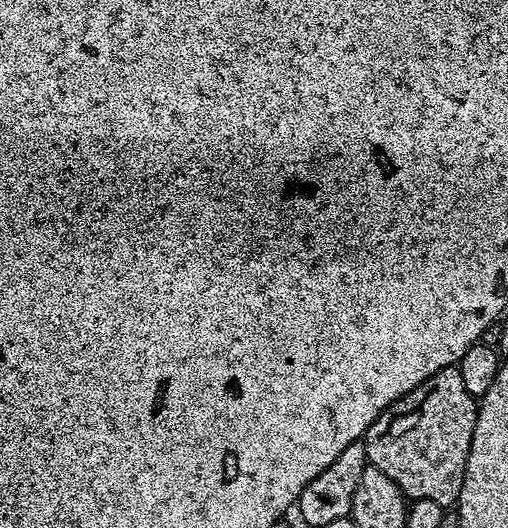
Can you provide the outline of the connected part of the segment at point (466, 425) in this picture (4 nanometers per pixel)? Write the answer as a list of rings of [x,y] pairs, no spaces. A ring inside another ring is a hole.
[[[458,365],[446,366],[441,368],[441,372],[437,372],[433,376],[429,376],[429,380],[425,380],[421,384],[417,384],[417,388],[413,388],[413,392],[409,392],[405,396],[401,396],[401,400],[397,400],[381,412],[381,416],[377,416],[377,420],[373,420],[373,424],[363,435],[361,441],[367,448],[367,461],[372,466],[376,466],[381,472],[385,472],[385,476],[389,476],[389,480],[393,480],[393,484],[397,484],[397,488],[401,488],[401,492],[411,500],[420,498],[423,502],[432,502],[435,506],[447,506],[443,508],[451,508],[459,501],[459,493],[461,492],[461,484],[465,480],[465,468],[469,460],[469,444],[473,444],[473,428],[477,424],[477,416],[479,408],[477,400],[469,392],[469,388],[465,388],[464,382],[461,380],[461,372]]]

